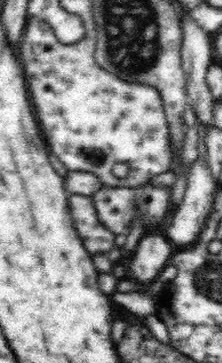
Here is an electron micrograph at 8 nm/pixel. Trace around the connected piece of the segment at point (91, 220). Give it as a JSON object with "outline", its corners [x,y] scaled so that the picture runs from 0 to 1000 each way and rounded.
{"outline":[[[311,537],[311,573],[333,625],[410,708],[523,678],[518,647],[464,614],[450,620],[410,540]]]}

